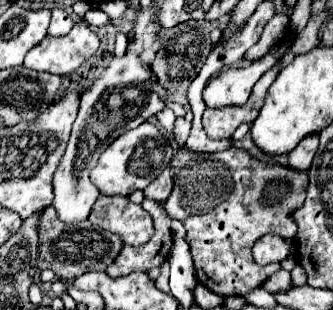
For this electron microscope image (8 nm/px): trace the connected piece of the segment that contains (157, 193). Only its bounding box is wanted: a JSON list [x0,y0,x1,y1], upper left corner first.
[143,166,173,200]

